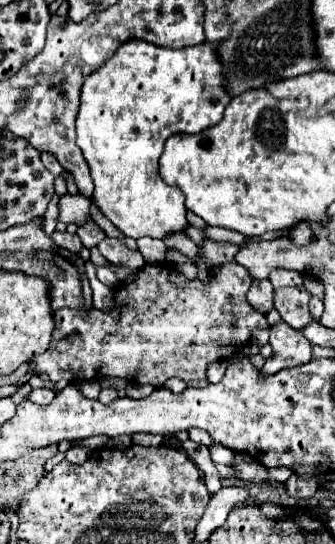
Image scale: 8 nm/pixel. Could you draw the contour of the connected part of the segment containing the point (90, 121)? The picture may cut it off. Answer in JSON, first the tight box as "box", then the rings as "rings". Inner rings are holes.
{"box":[77,40,233,238],"rings":[[[127,40],[99,70],[85,78],[77,114],[77,146],[83,150],[83,156],[91,168],[95,182],[95,204],[125,236],[163,238],[169,232],[185,230],[187,218],[183,192],[161,180],[157,162],[165,148],[165,140],[171,134],[197,134],[223,118],[225,106],[233,100],[225,84],[227,78],[223,76],[217,44],[209,42],[177,50],[159,48],[157,44],[145,40]]]}

